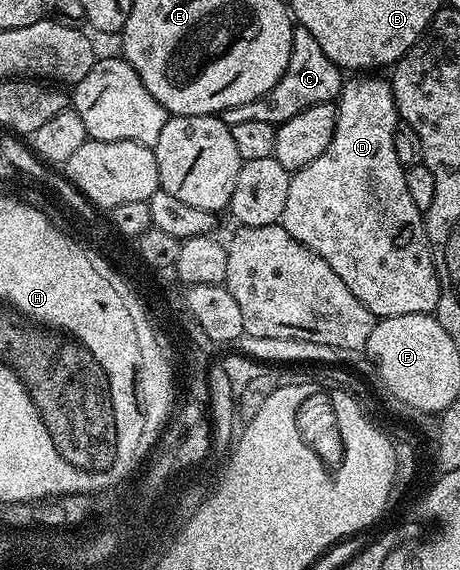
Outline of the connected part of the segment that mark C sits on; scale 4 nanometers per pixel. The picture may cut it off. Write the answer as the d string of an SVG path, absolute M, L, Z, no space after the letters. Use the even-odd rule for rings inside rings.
M297 27L293 30L291 59L279 83L275 83L275 87L271 87L267 95L259 99L251 99L251 103L239 103L239 107L227 107L219 116L224 125L228 126L254 119L279 126L287 123L287 119L292 119L294 115L299 115L299 111L307 111L307 107L315 107L319 103L328 101L336 102L341 95L342 84L342 70L338 69L335 63L331 63L327 55L323 55L323 47L319 47L311 31Z

